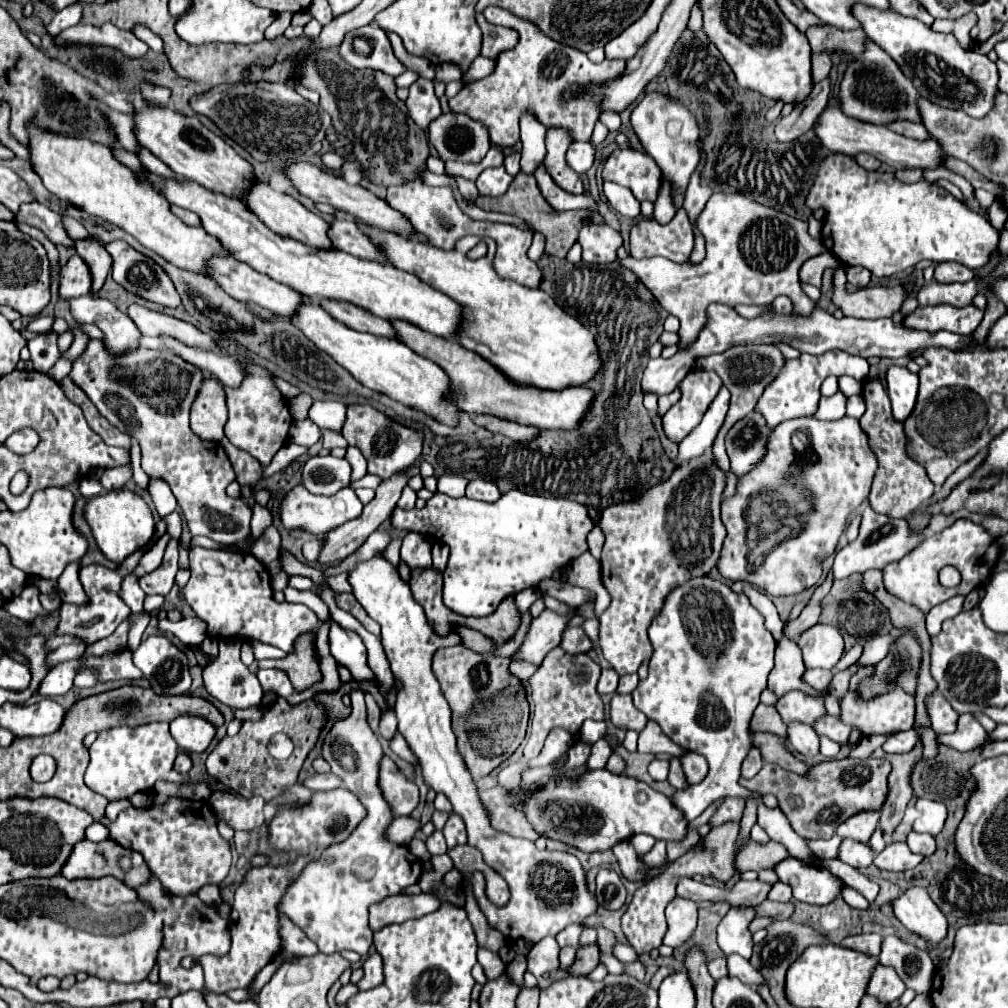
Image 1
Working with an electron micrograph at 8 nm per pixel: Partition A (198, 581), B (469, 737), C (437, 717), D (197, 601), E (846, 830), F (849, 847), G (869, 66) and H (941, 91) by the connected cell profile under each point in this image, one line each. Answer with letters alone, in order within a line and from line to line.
A D
B
C
E
F
G
H

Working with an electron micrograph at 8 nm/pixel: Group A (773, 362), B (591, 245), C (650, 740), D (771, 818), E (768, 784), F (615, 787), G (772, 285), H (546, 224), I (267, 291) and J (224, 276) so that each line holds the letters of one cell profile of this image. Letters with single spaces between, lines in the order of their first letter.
A
B
C
D
E
F
G
H
I J

